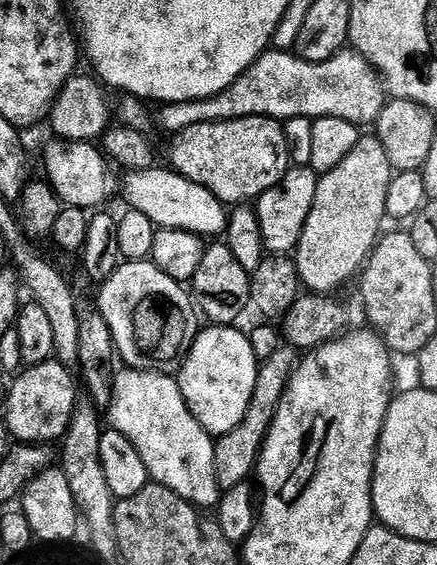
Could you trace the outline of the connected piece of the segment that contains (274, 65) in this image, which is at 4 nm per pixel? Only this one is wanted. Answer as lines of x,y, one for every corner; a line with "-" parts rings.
268,49
221,93
208,99
194,99
156,106
155,123
174,137
189,125
216,123
241,117
270,117
286,121
291,118
341,117
360,125
374,124
386,105
389,92
382,75
366,57
354,49
338,51
329,61
310,63
290,50

